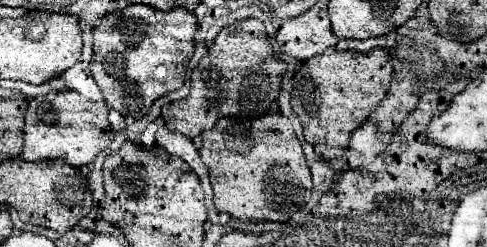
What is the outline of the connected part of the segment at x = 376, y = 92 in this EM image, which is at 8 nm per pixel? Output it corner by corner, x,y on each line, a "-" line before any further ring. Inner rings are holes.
328,48
320,56
300,62
292,80
290,104
302,122
304,138
310,144
328,144
328,154
342,156
348,148
350,132
366,122
370,112
384,98
392,72
392,58
384,48
370,52
338,52

